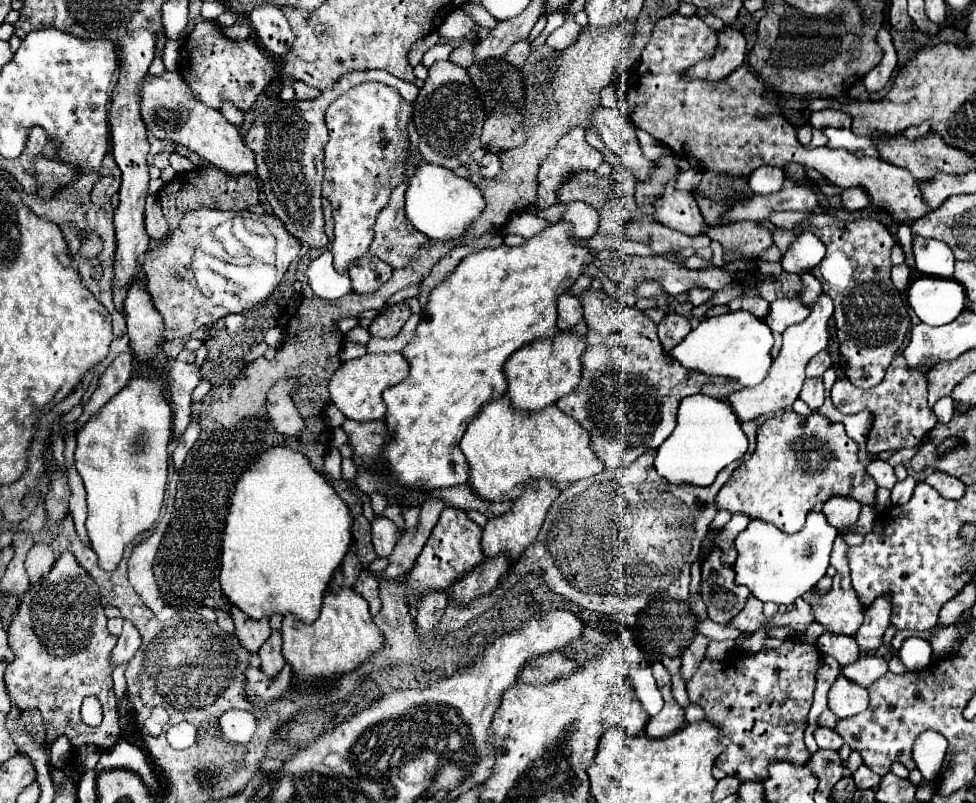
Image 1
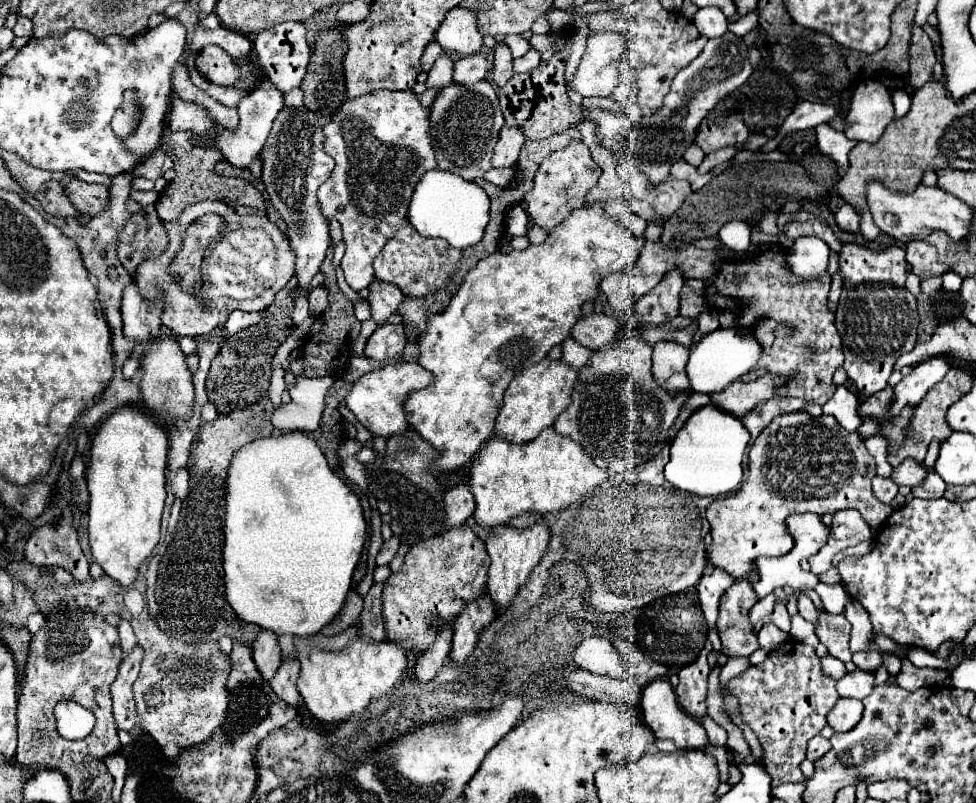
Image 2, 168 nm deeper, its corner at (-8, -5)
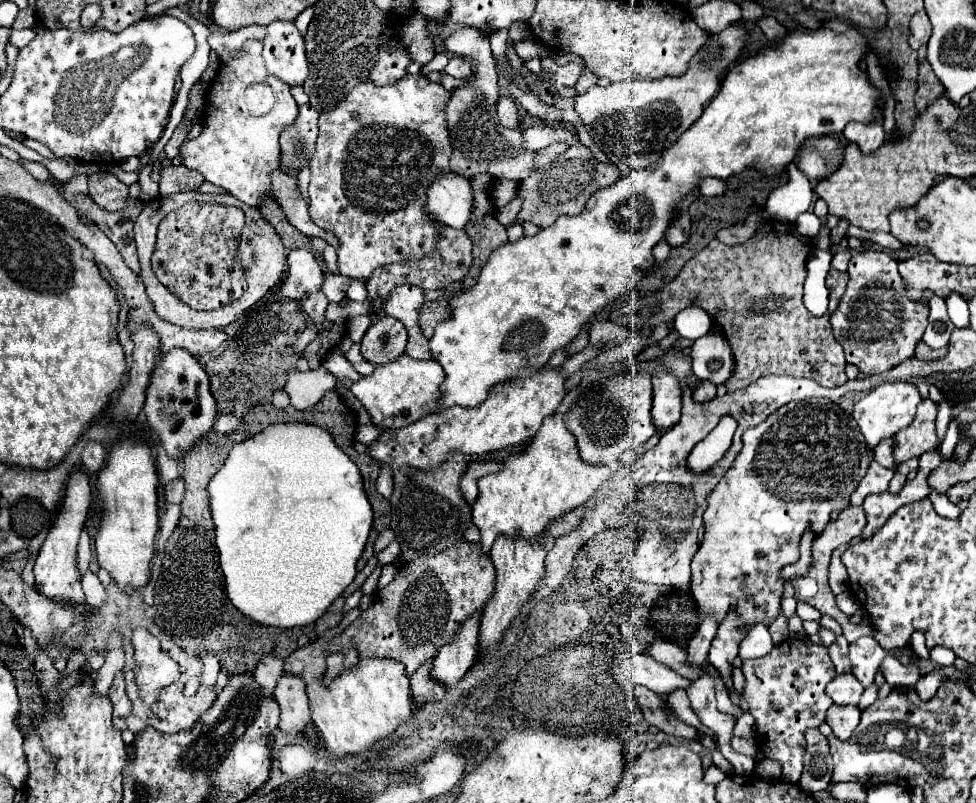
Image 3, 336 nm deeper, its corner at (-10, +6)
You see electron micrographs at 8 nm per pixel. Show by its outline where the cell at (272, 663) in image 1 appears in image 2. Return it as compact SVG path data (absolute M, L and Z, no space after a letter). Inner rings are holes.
M283 657L283 663L275 677L269 681L273 691L287 703L297 707L301 703L301 695L297 691L297 677L299 677L299 661L295 657Z

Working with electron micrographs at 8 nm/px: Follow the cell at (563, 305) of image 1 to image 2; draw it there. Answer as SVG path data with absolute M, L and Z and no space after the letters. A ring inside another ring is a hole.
M591 313L591 315L583 315L577 319L571 331L571 337L583 347L599 349L615 337L617 329L619 329L617 319L607 317L603 313Z

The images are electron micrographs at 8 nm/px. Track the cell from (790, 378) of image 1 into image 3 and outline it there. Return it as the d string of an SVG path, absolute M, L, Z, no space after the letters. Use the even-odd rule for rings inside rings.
M705 380L705 382L701 382L699 388L693 390L693 400L695 402L707 402L707 400L713 400L713 394L715 394L715 384Z

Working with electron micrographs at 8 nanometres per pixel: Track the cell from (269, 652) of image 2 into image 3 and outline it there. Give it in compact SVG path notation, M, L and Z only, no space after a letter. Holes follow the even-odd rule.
M263 656L261 662L257 664L257 670L253 672L259 688L269 698L273 698L273 688L275 688L281 674L283 674L283 660L273 658L273 656Z

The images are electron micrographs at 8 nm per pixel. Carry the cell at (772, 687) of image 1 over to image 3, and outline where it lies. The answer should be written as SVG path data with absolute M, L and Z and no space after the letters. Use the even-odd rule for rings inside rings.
M787 638L761 658L743 660L743 674L747 680L743 698L755 720L759 746L767 758L775 758L783 764L785 780L797 782L803 770L805 730L817 728L833 704L825 694L825 686L837 672L827 648L813 644L807 638Z

